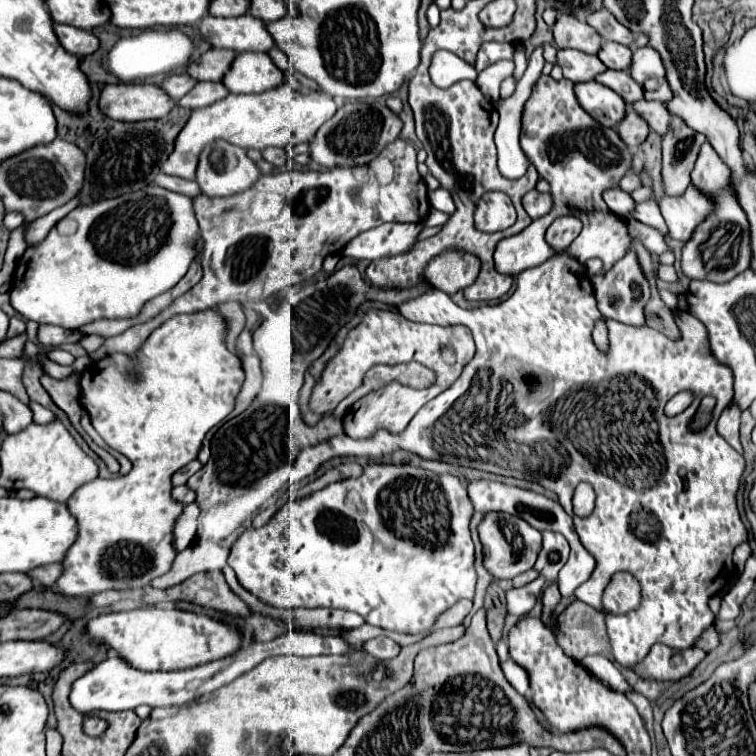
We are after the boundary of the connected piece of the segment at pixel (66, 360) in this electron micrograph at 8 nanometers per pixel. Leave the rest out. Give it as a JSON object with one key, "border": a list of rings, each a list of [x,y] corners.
{"border":[[[52,349],[52,351],[48,351],[48,357],[58,365],[68,365],[68,367],[74,365],[74,357],[64,349]]]}

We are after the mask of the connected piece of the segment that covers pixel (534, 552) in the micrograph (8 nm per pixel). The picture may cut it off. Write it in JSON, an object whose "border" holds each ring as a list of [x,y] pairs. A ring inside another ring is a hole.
{"border":[[[490,513],[484,517],[484,521],[478,527],[482,545],[484,545],[484,567],[496,577],[496,579],[514,579],[516,575],[532,569],[540,549],[542,549],[542,535],[534,527],[530,527],[524,519],[506,515],[506,513]],[[510,531],[510,545],[508,545],[508,535]],[[510,547],[510,549],[508,549]]]}

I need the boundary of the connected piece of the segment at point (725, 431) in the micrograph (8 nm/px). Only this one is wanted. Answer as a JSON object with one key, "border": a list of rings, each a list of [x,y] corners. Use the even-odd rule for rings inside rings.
{"border":[[[732,403],[718,419],[718,433],[738,451],[742,453],[742,445],[740,445],[740,407],[736,403]]]}

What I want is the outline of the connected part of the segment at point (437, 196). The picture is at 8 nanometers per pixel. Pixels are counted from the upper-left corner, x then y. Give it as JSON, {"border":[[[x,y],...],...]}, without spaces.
{"border":[[[440,187],[440,189],[432,191],[432,193],[428,193],[428,197],[430,197],[430,205],[432,205],[434,209],[444,211],[444,213],[450,213],[450,215],[454,213],[452,195],[450,195],[450,191],[446,191],[444,187]]]}

